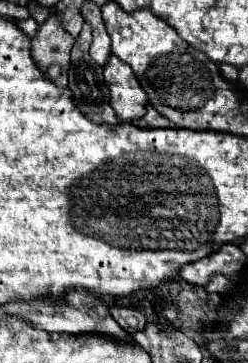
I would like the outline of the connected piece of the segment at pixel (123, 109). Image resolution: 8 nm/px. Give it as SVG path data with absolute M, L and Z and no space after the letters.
M112 55L104 67L104 81L110 89L110 105L122 121L132 123L134 119L146 115L148 97L146 91L138 85L130 65L118 61L118 57Z

